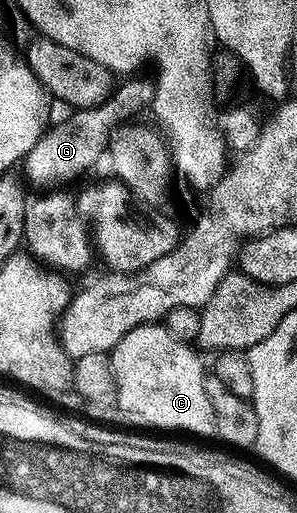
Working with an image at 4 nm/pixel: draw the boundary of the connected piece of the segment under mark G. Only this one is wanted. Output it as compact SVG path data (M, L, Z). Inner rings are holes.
M128 78L124 85L117 87L109 96L106 103L101 104L98 108L82 108L73 111L66 117L61 124L52 124L42 138L38 138L38 142L30 150L30 154L24 157L22 161L22 169L28 175L28 180L36 188L52 188L55 184L68 184L71 180L76 180L84 171L92 170L98 156L107 148L108 139L111 131L114 130L116 124L121 123L125 119L124 112L140 112L144 107L151 105L154 100L154 84L151 79L136 80L140 78Z

